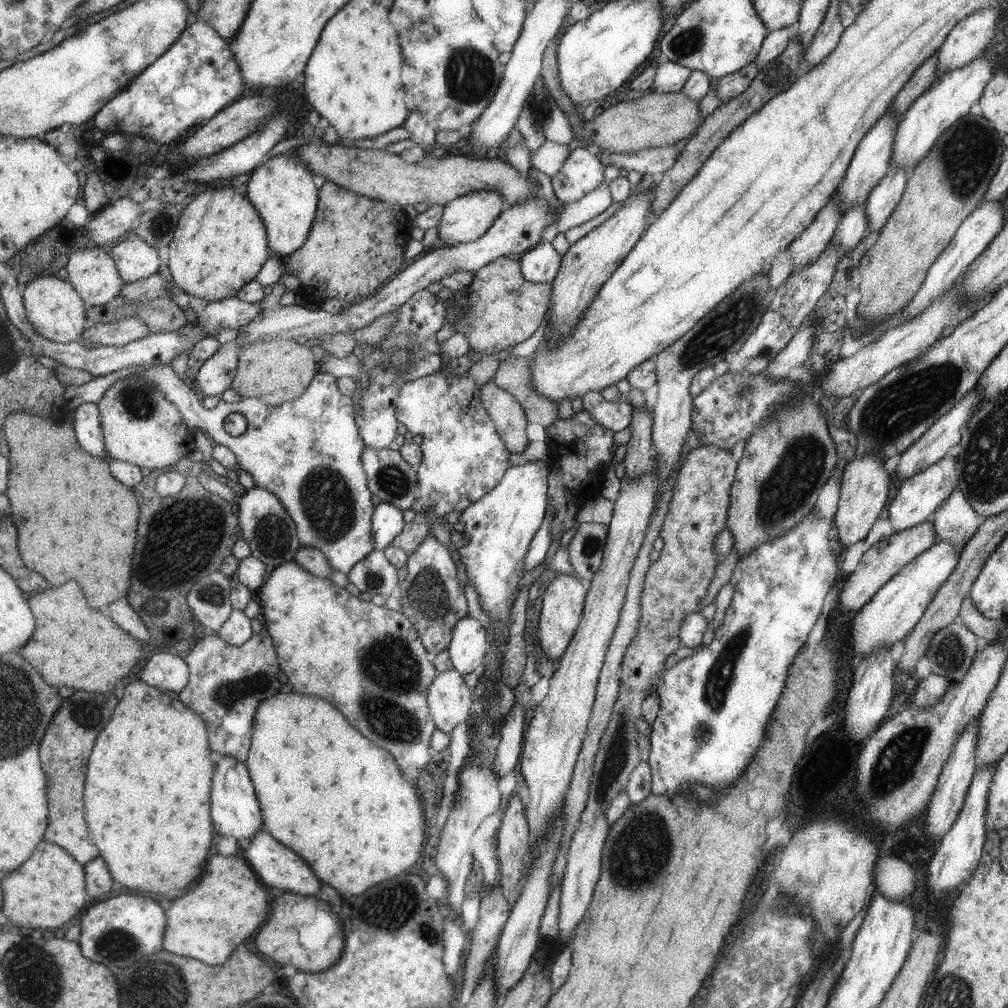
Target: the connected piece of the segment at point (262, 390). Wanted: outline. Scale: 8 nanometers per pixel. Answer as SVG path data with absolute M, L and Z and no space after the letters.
M273 338L271 340L257 340L249 346L245 346L239 352L237 371L230 388L241 397L254 397L263 404L279 406L287 400L293 400L303 394L310 386L311 378L315 376L315 360L311 356L309 346L301 346L293 339Z

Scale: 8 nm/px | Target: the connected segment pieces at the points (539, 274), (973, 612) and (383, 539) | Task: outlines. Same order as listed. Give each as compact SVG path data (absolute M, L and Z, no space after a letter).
M538 243L519 258L520 276L531 283L551 283L558 272L562 257L550 243Z
M969 594L959 606L957 620L975 637L983 638L987 644L993 644L1005 626L1001 620L987 619L983 617L983 614L979 614Z
M380 502L375 506L372 518L372 539L375 540L375 549L383 550L389 541L401 532L403 525L402 511L393 504Z

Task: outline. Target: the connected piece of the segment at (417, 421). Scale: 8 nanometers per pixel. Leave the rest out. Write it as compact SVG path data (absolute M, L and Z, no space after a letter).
M433 372L431 375L407 380L399 386L399 392L393 402L395 419L413 436L420 435L423 439L420 445L422 460L418 465L417 480L418 499L425 514L431 513L443 518L449 512L461 513L472 503L486 496L510 469L510 452L499 433L495 432L494 424L483 410L479 398L480 390L475 388L473 380L465 378L465 375L457 377L445 372Z

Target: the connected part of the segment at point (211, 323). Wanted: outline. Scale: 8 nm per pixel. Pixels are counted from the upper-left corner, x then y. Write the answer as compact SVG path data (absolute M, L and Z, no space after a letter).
M227 298L216 302L209 302L203 311L195 316L203 332L215 335L221 329L239 329L259 316L261 300L251 304L241 302L237 298Z

